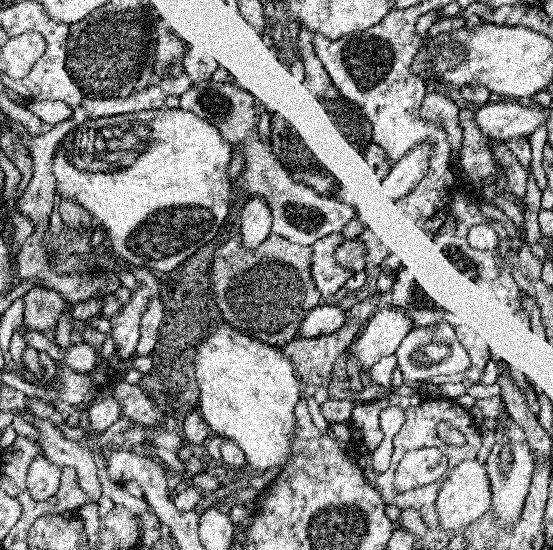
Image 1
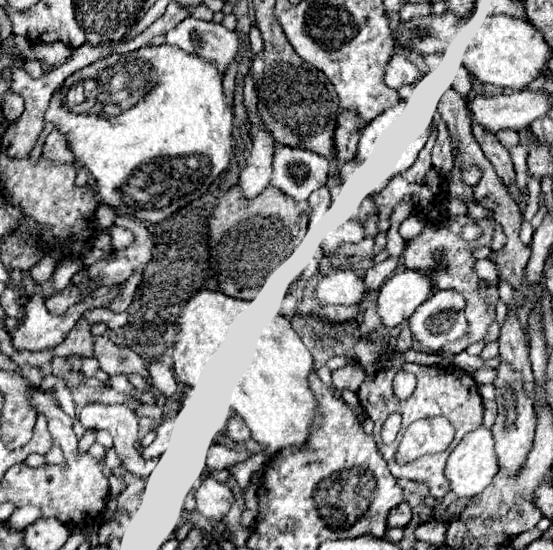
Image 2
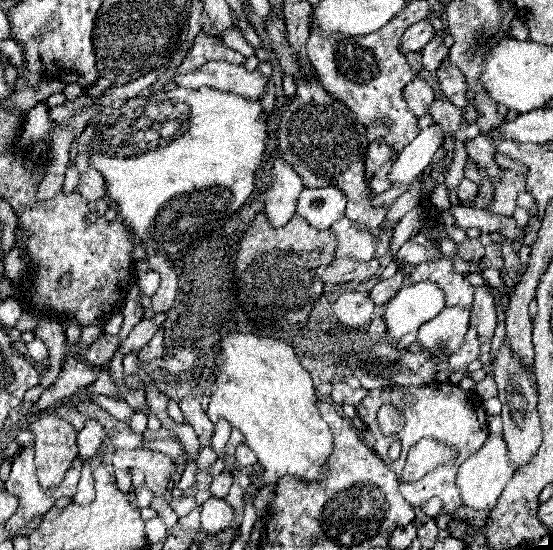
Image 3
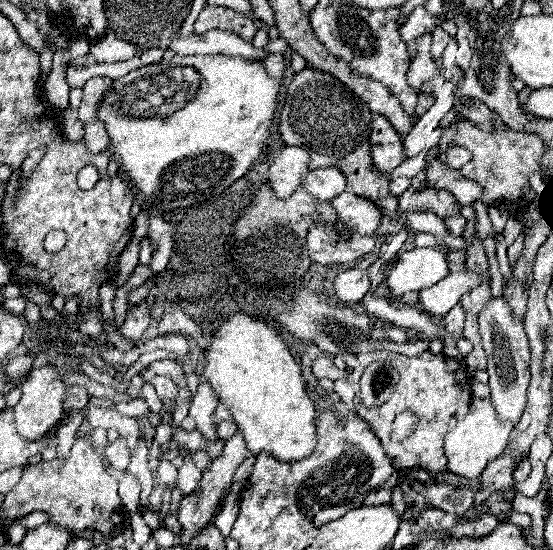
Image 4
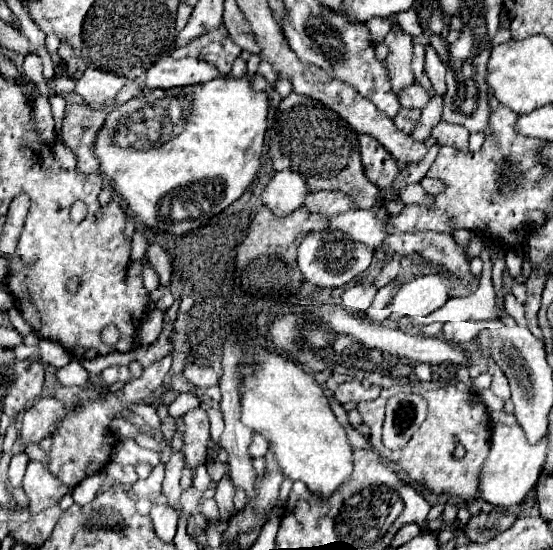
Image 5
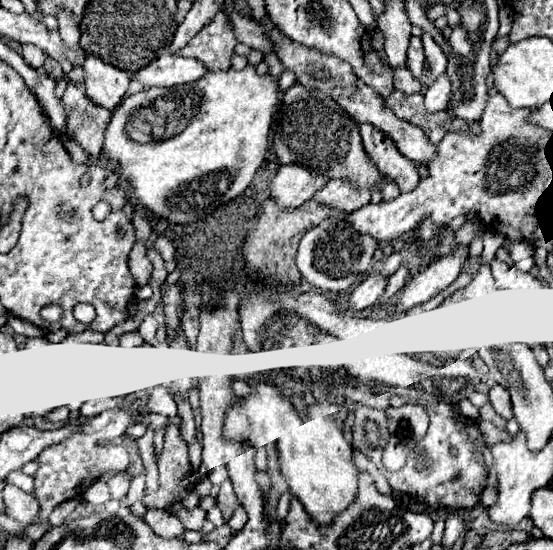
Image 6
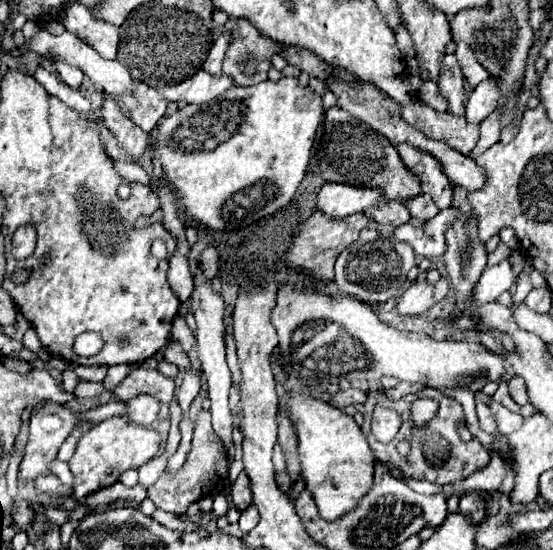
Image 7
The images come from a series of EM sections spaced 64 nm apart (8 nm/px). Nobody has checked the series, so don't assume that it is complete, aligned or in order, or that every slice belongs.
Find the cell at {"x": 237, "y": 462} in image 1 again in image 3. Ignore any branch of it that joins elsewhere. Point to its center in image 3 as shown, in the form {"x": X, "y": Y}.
{"x": 244, "y": 456}

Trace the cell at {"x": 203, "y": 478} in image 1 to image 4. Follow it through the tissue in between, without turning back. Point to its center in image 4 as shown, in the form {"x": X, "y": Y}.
{"x": 202, "y": 459}

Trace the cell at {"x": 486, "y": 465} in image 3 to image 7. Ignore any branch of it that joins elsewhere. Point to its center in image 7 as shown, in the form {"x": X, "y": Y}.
{"x": 537, "y": 446}

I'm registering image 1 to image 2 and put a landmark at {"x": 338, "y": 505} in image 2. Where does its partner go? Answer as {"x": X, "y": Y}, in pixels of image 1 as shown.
{"x": 333, "y": 540}

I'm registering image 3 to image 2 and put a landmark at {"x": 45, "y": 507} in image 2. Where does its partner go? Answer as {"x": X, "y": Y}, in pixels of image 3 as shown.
{"x": 79, "y": 549}

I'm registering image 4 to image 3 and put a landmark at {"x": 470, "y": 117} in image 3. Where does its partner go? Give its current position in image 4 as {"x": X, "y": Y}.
{"x": 479, "y": 87}

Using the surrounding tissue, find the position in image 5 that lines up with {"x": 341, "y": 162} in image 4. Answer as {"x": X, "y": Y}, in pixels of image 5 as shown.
{"x": 330, "y": 182}

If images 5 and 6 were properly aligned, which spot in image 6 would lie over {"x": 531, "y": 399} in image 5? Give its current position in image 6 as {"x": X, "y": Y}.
{"x": 532, "y": 419}

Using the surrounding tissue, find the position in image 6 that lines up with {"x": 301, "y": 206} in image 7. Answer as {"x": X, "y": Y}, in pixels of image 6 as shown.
{"x": 263, "y": 191}

